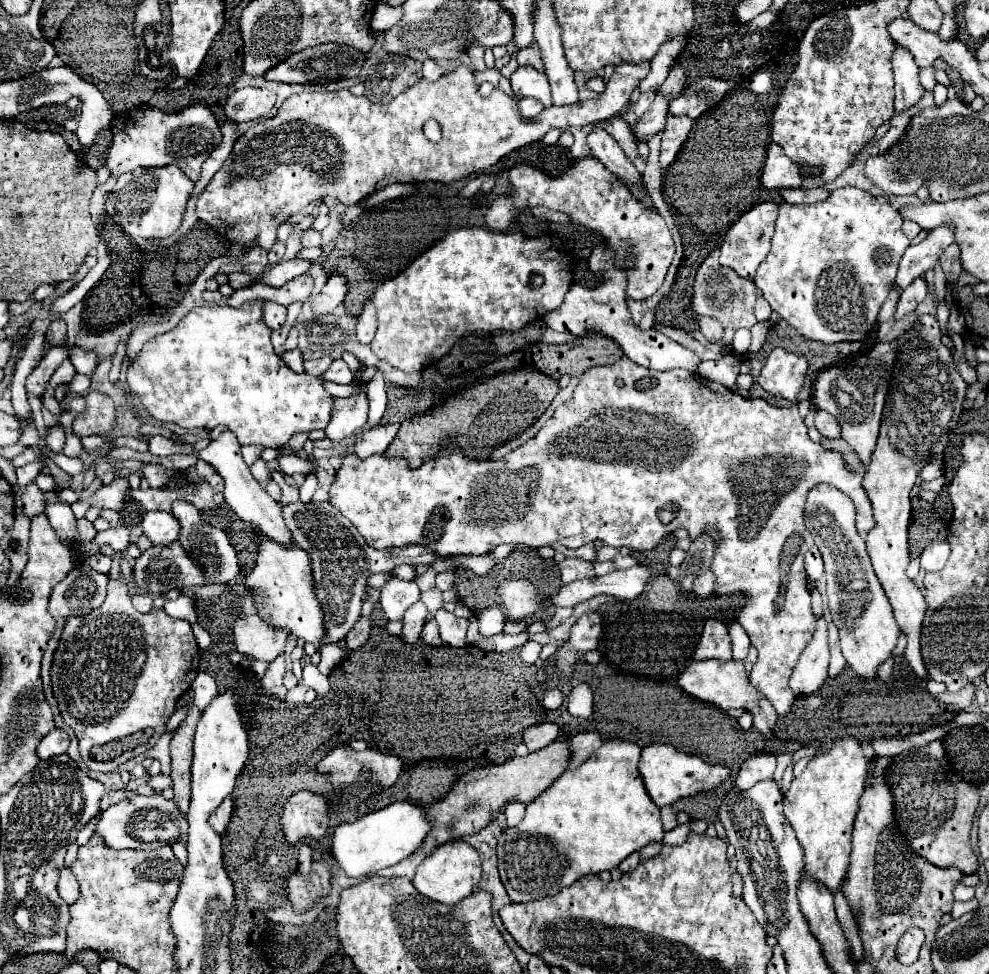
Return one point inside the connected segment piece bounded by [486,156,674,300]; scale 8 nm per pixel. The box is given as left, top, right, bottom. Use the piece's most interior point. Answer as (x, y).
(593, 197)

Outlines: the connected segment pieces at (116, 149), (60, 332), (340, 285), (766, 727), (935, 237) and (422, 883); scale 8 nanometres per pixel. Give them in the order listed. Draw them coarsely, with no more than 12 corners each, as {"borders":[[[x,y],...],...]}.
{"borders":[[[204,104],[114,118],[114,174],[174,164],[198,182],[222,144]],[[52,320],[46,338],[52,346],[64,344],[66,322]],[[332,276],[310,302],[314,314],[330,314],[346,296],[346,280]],[[692,662],[678,678],[690,696],[750,710],[774,736],[776,710],[750,686],[742,662]],[[952,228],[930,230],[910,246],[898,266],[894,288],[906,290],[936,266],[954,242]],[[464,840],[438,846],[412,882],[454,906],[474,892],[478,852]]]}

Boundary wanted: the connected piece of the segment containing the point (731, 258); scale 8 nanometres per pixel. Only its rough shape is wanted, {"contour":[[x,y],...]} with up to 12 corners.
{"contour":[[776,202],[742,214],[720,244],[720,264],[752,278],[770,252]]}

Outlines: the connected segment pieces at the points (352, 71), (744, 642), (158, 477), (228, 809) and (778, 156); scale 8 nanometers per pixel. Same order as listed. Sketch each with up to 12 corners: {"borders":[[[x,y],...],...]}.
{"borders":[[[326,42],[278,62],[264,80],[330,84],[358,76],[366,54]],[[730,620],[734,658],[744,660],[750,650],[750,638],[742,624]],[[144,464],[144,478],[152,488],[160,488],[169,479],[166,468]],[[228,796],[216,812],[210,814],[210,826],[222,834],[233,814]],[[770,144],[760,180],[776,190],[802,186],[800,168]]]}

